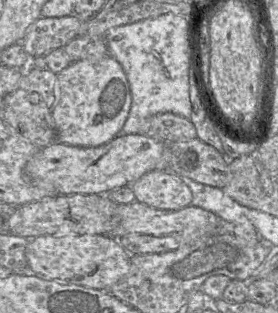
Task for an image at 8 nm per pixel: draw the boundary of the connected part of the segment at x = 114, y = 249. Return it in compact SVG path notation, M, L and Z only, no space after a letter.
M44 235L29 239L26 250L29 270L46 280L108 290L130 270L129 254L118 238L110 235Z

